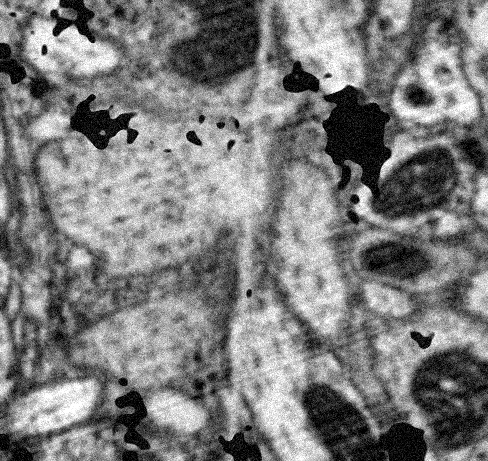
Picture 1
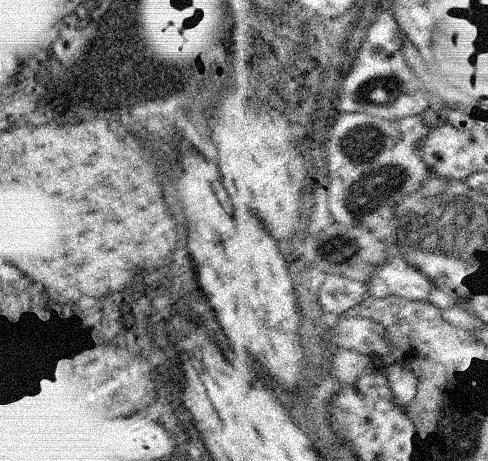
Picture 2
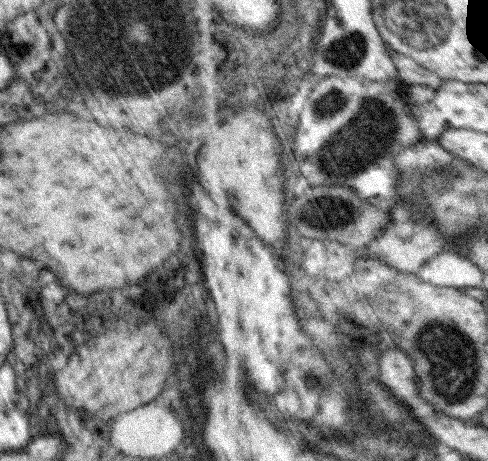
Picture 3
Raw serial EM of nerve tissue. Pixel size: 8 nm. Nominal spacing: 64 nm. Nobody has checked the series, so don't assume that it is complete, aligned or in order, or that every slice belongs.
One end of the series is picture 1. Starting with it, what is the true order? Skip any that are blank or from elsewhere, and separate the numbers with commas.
1, 3, 2

